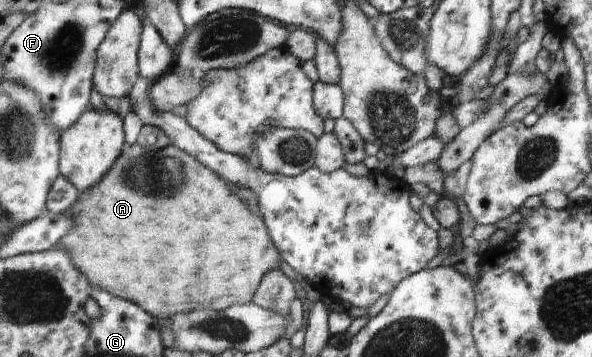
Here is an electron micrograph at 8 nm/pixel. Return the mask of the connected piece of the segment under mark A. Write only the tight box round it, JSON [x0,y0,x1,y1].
[55,143,280,320]

